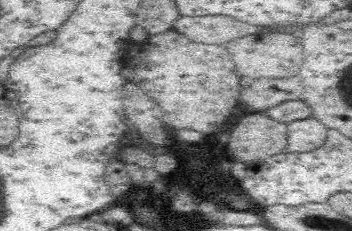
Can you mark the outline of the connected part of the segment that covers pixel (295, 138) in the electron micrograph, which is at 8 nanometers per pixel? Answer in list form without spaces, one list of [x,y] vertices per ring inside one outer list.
[[[314,116],[311,118],[291,121],[287,124],[287,145],[285,154],[307,152],[322,145],[325,138],[326,126]]]

